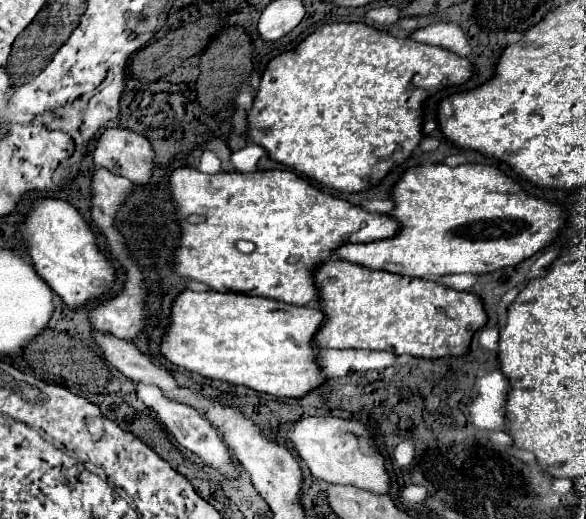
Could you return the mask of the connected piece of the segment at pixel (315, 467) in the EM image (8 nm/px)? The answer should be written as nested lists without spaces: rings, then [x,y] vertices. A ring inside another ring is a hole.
[[[302,417],[294,423],[280,423],[274,437],[288,443],[288,447],[308,465],[310,473],[318,479],[338,485],[356,485],[380,495],[388,493],[388,473],[384,459],[374,451],[366,425],[360,421],[338,417]]]

